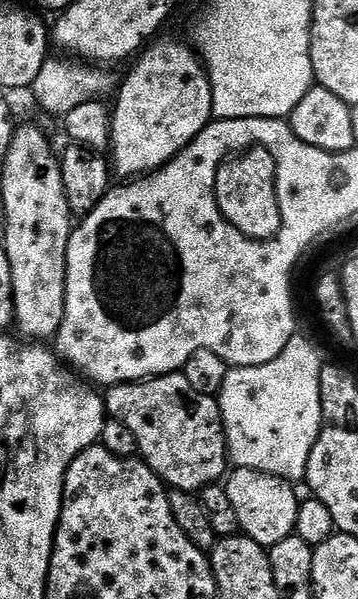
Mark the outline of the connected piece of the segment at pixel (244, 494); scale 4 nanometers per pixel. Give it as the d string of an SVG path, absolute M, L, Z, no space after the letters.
M240 468L228 475L229 482L224 483L227 496L231 496L231 504L235 507L235 516L239 516L239 530L244 537L255 540L260 546L270 547L279 544L287 535L297 529L297 508L299 497L294 483L285 479L261 472L259 470L242 470Z

